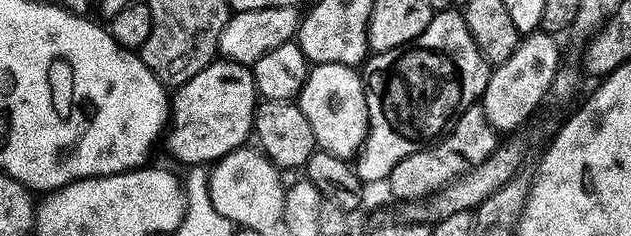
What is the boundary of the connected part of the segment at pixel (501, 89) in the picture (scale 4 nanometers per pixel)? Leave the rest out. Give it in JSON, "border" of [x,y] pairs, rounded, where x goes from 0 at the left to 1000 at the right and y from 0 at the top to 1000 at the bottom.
{"border":[[[854,131],[829,153],[821,178],[821,208],[805,250],[805,267],[788,280],[777,314],[770,394],[761,419],[772,517],[789,572],[819,568],[826,530],[834,530],[846,496],[846,475],[872,411],[872,373],[881,335],[884,297],[894,271],[891,208],[884,195],[886,161],[865,131]]]}

